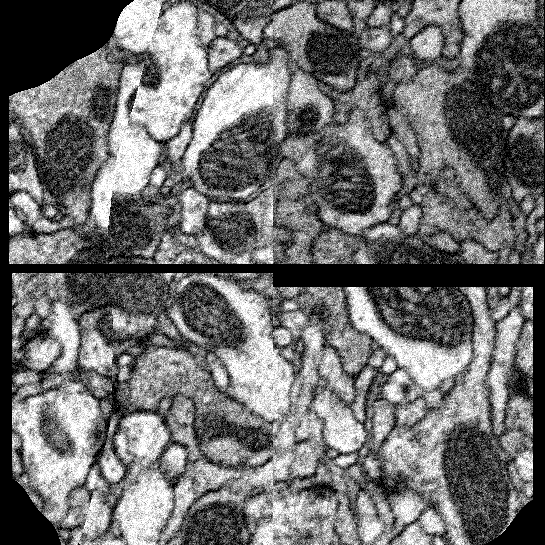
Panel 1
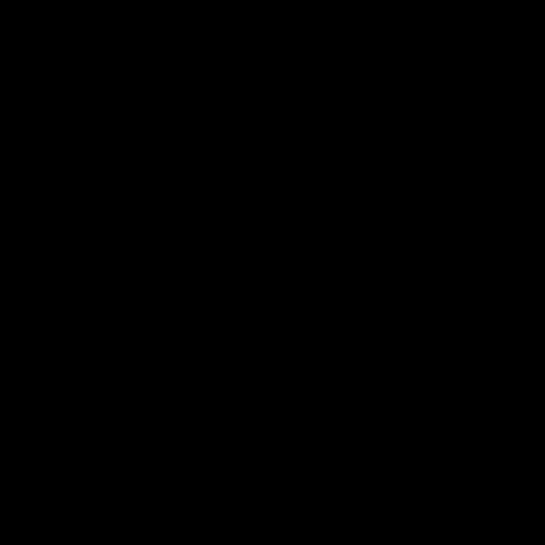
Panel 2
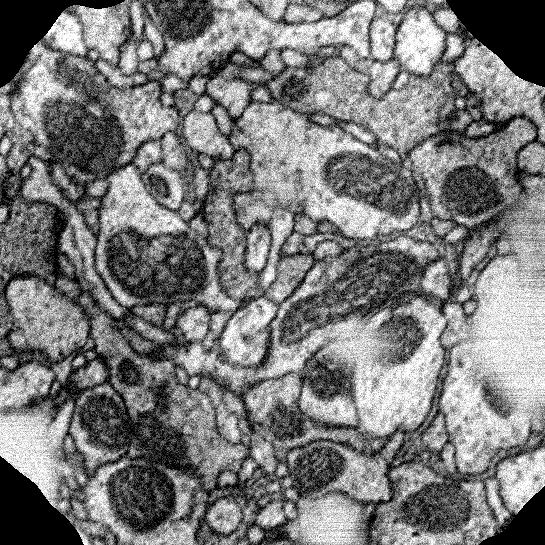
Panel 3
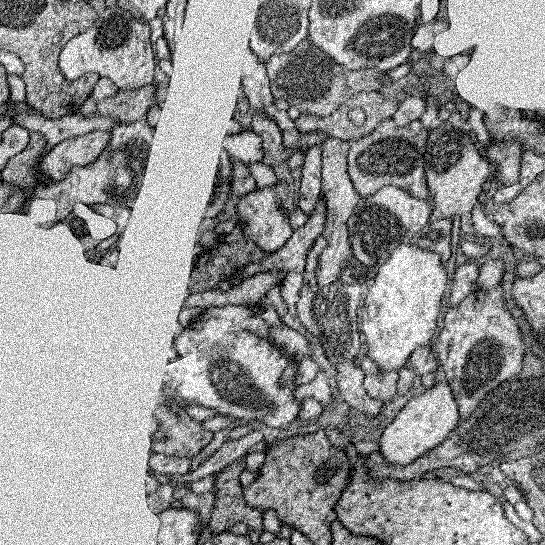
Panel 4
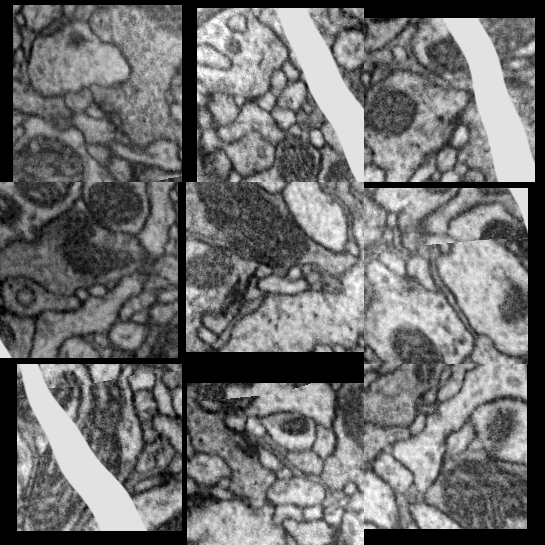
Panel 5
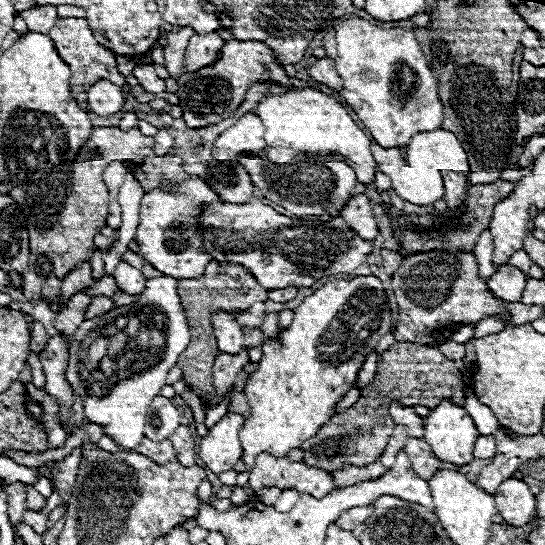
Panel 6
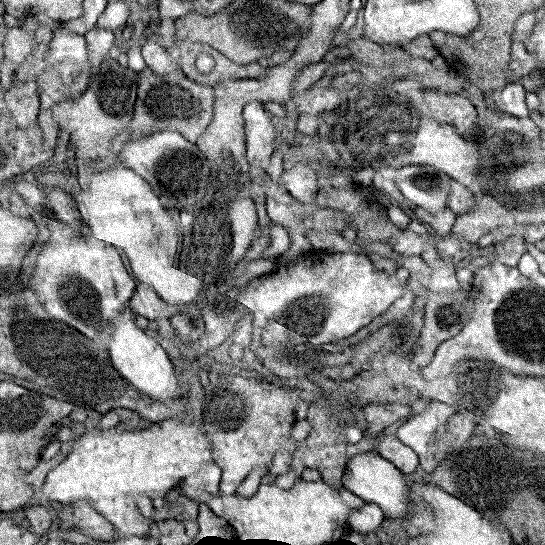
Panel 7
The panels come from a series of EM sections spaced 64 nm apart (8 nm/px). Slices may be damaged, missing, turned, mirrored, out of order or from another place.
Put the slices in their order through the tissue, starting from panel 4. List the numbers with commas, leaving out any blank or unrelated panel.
4, 7, 5, 3, 6, 1

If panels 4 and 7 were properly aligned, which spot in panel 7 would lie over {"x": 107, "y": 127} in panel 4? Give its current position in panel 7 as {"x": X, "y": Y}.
{"x": 415, "y": 84}

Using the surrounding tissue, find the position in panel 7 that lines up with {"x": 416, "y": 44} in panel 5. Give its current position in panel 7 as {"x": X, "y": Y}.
{"x": 254, "y": 341}

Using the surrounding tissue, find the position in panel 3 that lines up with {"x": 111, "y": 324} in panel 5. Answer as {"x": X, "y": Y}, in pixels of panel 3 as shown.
{"x": 193, "y": 340}

